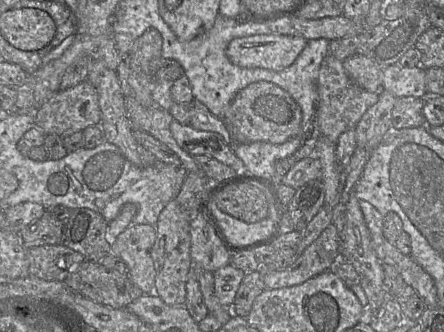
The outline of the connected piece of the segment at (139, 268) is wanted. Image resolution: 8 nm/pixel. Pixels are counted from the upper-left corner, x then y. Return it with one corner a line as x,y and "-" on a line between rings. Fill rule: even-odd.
131,224
110,245
111,253
126,263
129,279
143,294
155,292
155,268
151,257
155,238
154,225

